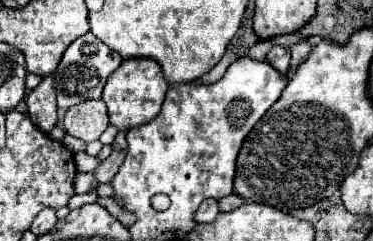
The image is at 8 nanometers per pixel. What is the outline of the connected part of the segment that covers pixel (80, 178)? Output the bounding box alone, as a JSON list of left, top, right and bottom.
[74,171,98,193]

